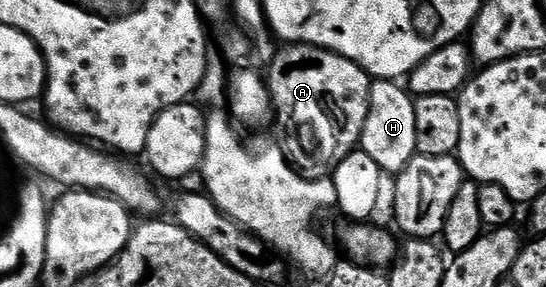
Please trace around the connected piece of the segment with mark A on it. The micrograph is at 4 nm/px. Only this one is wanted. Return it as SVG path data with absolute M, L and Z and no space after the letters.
M292 43L280 46L280 48L280 51L275 55L275 60L271 63L271 72L266 72L265 78L271 89L271 102L274 114L277 116L277 123L279 119L279 127L283 130L281 146L287 156L287 161L292 167L298 169L305 179L326 179L334 176L337 165L341 165L341 161L345 161L345 157L349 157L360 146L365 129L365 117L369 117L369 93L373 82L372 76L353 61L349 61L332 51L327 51L323 47L314 47L308 43Z

